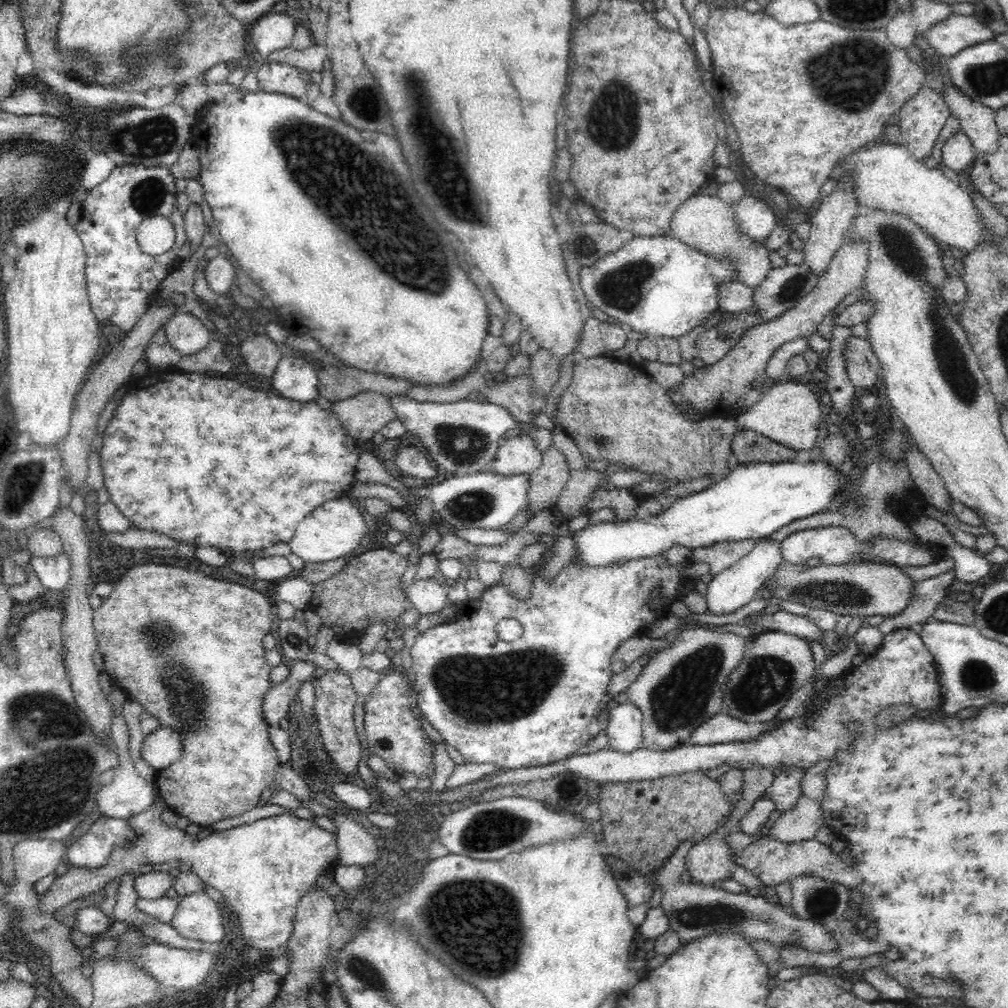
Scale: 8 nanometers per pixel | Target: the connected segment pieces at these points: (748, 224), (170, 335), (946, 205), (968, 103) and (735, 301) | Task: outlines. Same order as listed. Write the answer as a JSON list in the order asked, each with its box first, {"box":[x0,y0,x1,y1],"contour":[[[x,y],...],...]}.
[{"box":[734,196,778,243],"contour":[[[743,196],[734,206],[739,229],[754,242],[765,243],[778,219],[778,212],[763,199]]]},{"box":[166,310,215,356],"contour":[[[183,310],[166,324],[168,343],[182,356],[200,352],[206,348],[215,335],[205,326],[205,318]]]},{"box":[830,141,986,253],"contour":[[[884,141],[860,148],[838,162],[830,179],[833,179],[834,186],[846,181],[852,183],[856,208],[868,206],[903,214],[939,244],[962,248],[969,253],[982,238],[986,238],[986,231],[980,227],[976,207],[972,205],[968,192],[950,181],[940,168],[926,167],[906,147]]]},{"box":[943,82,1001,156],"contour":[[[950,82],[943,93],[949,112],[958,118],[975,156],[997,153],[1001,134],[995,123],[995,112],[961,94]]]},{"box":[718,280,754,313],"contour":[[[736,280],[720,282],[718,286],[718,311],[723,313],[740,313],[754,311],[753,288],[750,288]]]}]

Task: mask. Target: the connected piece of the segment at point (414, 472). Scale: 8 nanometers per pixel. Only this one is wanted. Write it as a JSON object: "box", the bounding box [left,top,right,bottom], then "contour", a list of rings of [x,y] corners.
{"box":[394,446,440,480],"contour":[[[418,446],[399,448],[394,464],[399,470],[400,478],[408,476],[420,480],[435,479],[440,469],[430,466],[426,455],[427,453],[421,452]]]}

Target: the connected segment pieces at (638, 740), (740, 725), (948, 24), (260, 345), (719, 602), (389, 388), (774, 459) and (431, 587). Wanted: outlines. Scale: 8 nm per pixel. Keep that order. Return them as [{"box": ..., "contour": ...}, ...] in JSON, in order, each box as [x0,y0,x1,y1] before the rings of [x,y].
[{"box":[605,700,646,754],"contour":[[[620,700],[611,705],[606,715],[605,733],[607,748],[616,753],[630,754],[646,748],[643,735],[643,718],[638,707]]]},{"box":[688,712,751,746],"contour":[[[722,712],[697,726],[690,735],[688,744],[696,746],[726,744],[748,740],[751,736],[749,724],[732,719]]]},{"box":[924,14,996,60],"contour":[[[954,14],[930,27],[924,37],[936,54],[947,60],[966,47],[993,40],[996,36],[976,18]]]},{"box":[240,336,283,378],"contour":[[[254,336],[241,343],[240,354],[244,356],[248,368],[254,374],[262,374],[268,378],[274,376],[283,357],[283,348],[267,336]]]},{"box":[704,539,782,616],"contour":[[[761,539],[744,558],[741,558],[730,568],[718,573],[716,578],[712,578],[712,580],[707,582],[707,592],[704,594],[706,601],[706,611],[704,613],[709,613],[712,616],[726,616],[746,606],[757,597],[757,590],[771,576],[782,560],[780,545]]]},{"box":[318,366,416,403],"contour":[[[327,366],[318,371],[319,396],[332,403],[353,397],[362,391],[379,391],[391,399],[396,394],[404,395],[416,386],[404,379],[395,378],[380,373],[366,373],[358,368],[333,368]]]},{"box":[731,430,796,466],"contour":[[[752,430],[739,431],[733,438],[731,451],[737,464],[742,466],[756,463],[781,463],[796,458],[795,452],[781,446]]]},{"box":[407,577,447,614],"contour":[[[434,577],[426,580],[415,579],[407,589],[409,606],[414,607],[420,614],[434,614],[440,612],[447,604],[447,591]]]}]

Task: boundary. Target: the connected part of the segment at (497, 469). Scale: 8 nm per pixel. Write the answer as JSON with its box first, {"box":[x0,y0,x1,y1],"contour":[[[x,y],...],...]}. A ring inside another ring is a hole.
{"box":[484,436,543,477],"contour":[[[516,436],[500,442],[494,460],[484,471],[500,477],[530,474],[541,465],[542,459],[543,455],[529,436]]]}

